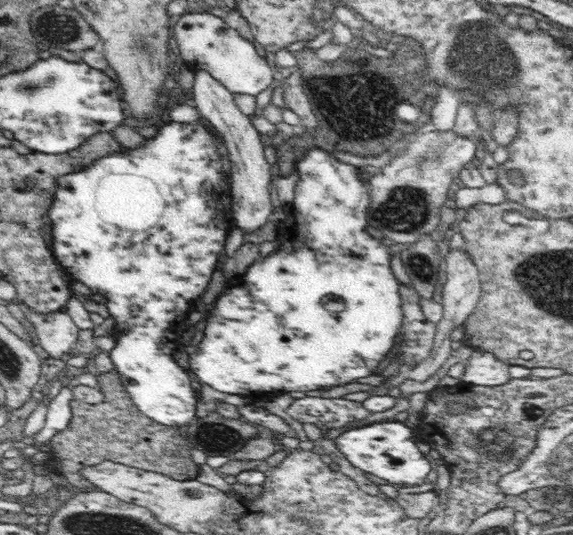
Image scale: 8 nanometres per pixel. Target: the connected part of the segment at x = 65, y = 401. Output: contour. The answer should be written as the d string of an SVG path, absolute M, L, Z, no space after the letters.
M66 384L60 392L50 401L46 402L47 414L44 427L34 436L34 445L50 444L53 436L62 432L68 427L72 420L72 402L73 394Z

